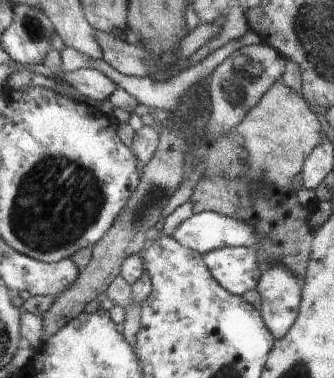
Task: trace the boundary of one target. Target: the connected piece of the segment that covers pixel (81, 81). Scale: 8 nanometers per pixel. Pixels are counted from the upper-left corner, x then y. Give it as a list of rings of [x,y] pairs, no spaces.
[[[95,66],[93,69],[79,69],[79,71],[65,72],[65,77],[73,88],[78,90],[79,94],[97,101],[110,99],[121,85],[109,77],[104,67]]]

